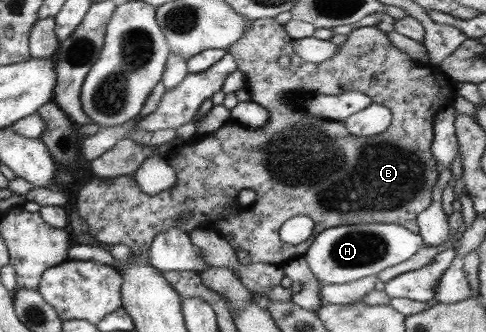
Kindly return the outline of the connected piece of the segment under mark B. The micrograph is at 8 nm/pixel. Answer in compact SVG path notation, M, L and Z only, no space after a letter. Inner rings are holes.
M274 18L250 21L246 33L242 33L238 41L226 47L226 52L231 54L236 68L245 77L244 87L249 93L249 100L267 110L266 124L249 129L229 119L214 132L172 148L162 157L174 171L174 186L158 194L146 195L140 191L134 182L133 173L116 178L91 179L78 188L74 206L75 213L86 224L92 238L109 245L125 244L131 253L140 253L148 250L158 233L170 227L178 227L188 234L196 227L212 228L234 249L236 259L242 265L263 262L281 267L285 262L303 256L308 249L308 242L290 245L279 239L281 224L296 215L306 215L314 220L312 238L326 228L346 222L394 223L414 234L418 233L419 228L414 219L430 204L432 188L439 175L438 164L430 153L433 115L450 104L456 94L455 82L438 68L414 61L394 47L386 33L368 26L352 29L334 56L320 64L302 61L294 53L292 39L286 35L283 25ZM280 55L290 59L288 68L278 66L276 59ZM352 90L362 92L370 98L370 102L390 109L391 121L386 130L374 136L356 138L341 121L308 116L304 109L294 103L296 98L303 98L304 95L339 95ZM246 189L255 192L256 199L250 207L237 208L236 195Z

